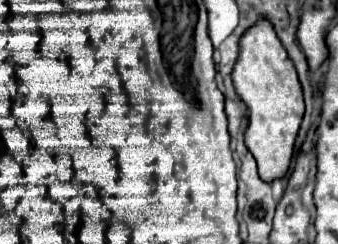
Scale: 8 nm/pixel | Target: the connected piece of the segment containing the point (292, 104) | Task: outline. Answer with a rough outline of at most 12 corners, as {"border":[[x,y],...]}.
{"border":[[267,20],[243,36],[233,84],[265,182],[283,178],[305,114]]}

